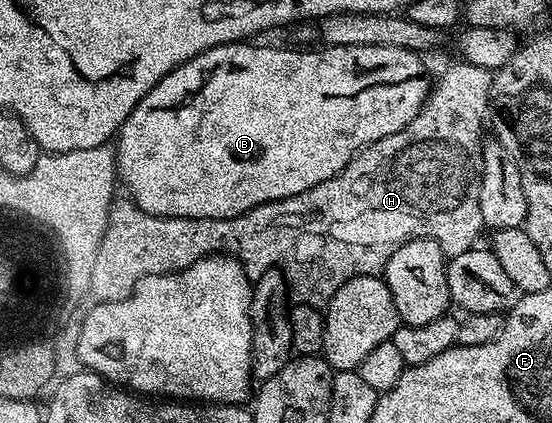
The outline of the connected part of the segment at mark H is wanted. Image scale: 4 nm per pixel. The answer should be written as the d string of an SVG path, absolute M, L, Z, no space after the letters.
M459 60L457 64L452 66L451 69L444 70L442 78L433 82L430 96L423 103L422 110L418 112L416 119L412 119L412 123L408 123L408 127L396 131L396 135L388 135L376 143L364 146L332 179L324 179L324 183L316 183L316 187L312 187L295 197L289 197L283 201L268 201L264 205L257 205L255 209L240 214L239 217L231 217L228 221L192 219L191 217L157 217L151 213L146 213L136 203L134 206L128 207L128 199L115 200L114 203L118 206L118 209L114 209L114 225L109 224L110 233L106 233L106 245L102 245L102 257L98 257L98 265L94 265L94 293L102 293L102 297L112 297L115 301L119 301L127 297L145 277L160 275L161 273L177 273L180 269L189 269L190 265L196 263L201 257L225 251L227 254L237 257L250 271L254 271L254 269L265 271L279 265L286 278L289 296L297 304L322 307L332 299L332 295L336 295L336 291L340 287L344 287L344 283L348 283L348 279L368 275L369 273L381 274L386 268L392 251L396 251L396 247L400 247L406 241L411 241L417 237L431 237L446 252L447 258L464 255L464 251L475 248L477 241L474 240L477 239L478 232L483 232L484 229L482 216L480 215L482 146L484 144L482 120L485 117L487 120L488 110L491 108L490 88L494 82L494 73L489 69L476 67L472 63L463 60Z

